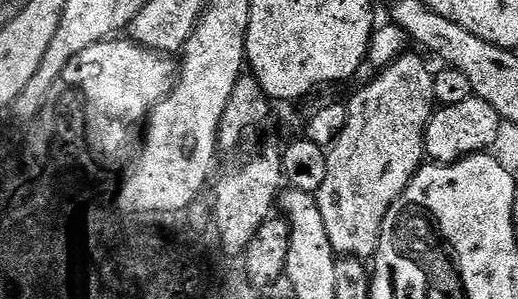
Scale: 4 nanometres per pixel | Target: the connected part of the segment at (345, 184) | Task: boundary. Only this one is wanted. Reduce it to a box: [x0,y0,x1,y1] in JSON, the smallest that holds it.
[315,54,435,262]

